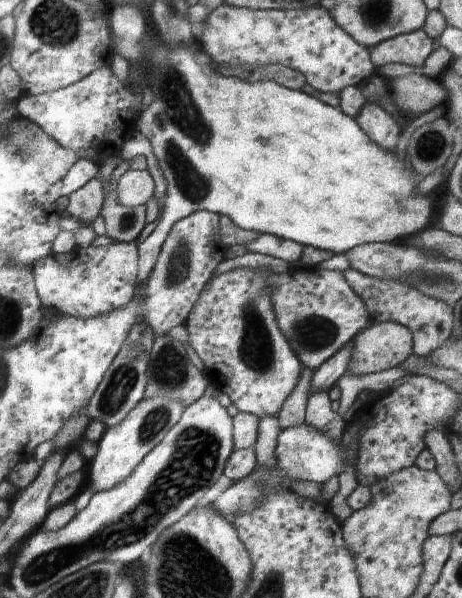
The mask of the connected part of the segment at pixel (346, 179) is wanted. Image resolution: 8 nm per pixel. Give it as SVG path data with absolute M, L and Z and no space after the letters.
M151 25L149 34L139 41L139 48L142 54L143 64L143 85L148 86L153 94L151 104L143 111L139 118L139 132L149 140L153 148L153 154L157 158L157 164L165 176L167 182L167 196L163 200L161 218L157 222L157 228L138 245L138 286L143 286L154 271L155 263L162 252L163 243L166 242L167 234L171 232L173 224L177 220L194 214L199 210L209 211L222 216L228 216L239 228L255 231L260 234L267 233L292 240L305 246L313 246L319 250L329 250L334 254L347 254L351 248L369 243L390 243L397 239L411 238L417 232L425 230L431 224L436 223L438 208L434 205L429 194L417 196L415 186L419 184L419 176L406 167L405 161L400 161L397 152L387 152L363 132L361 125L354 117L345 116L341 110L325 104L323 100L306 94L303 91L285 88L282 84L271 81L247 82L239 78L229 78L217 74L210 64L201 64L197 56L197 48L189 48L187 45L167 44L157 32L154 25Z

